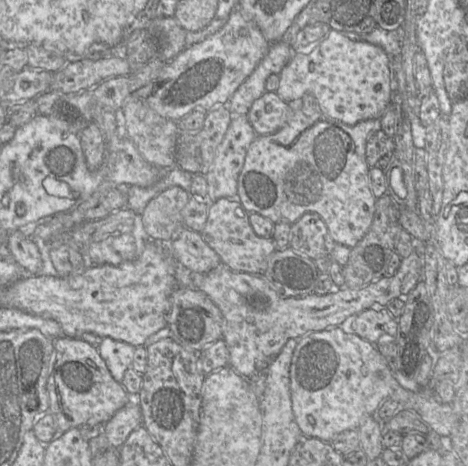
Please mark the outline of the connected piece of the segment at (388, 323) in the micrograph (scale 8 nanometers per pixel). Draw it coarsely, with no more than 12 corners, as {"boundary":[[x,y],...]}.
{"boundary":[[385,307],[353,317],[353,333],[377,343],[396,337],[398,320]]}

